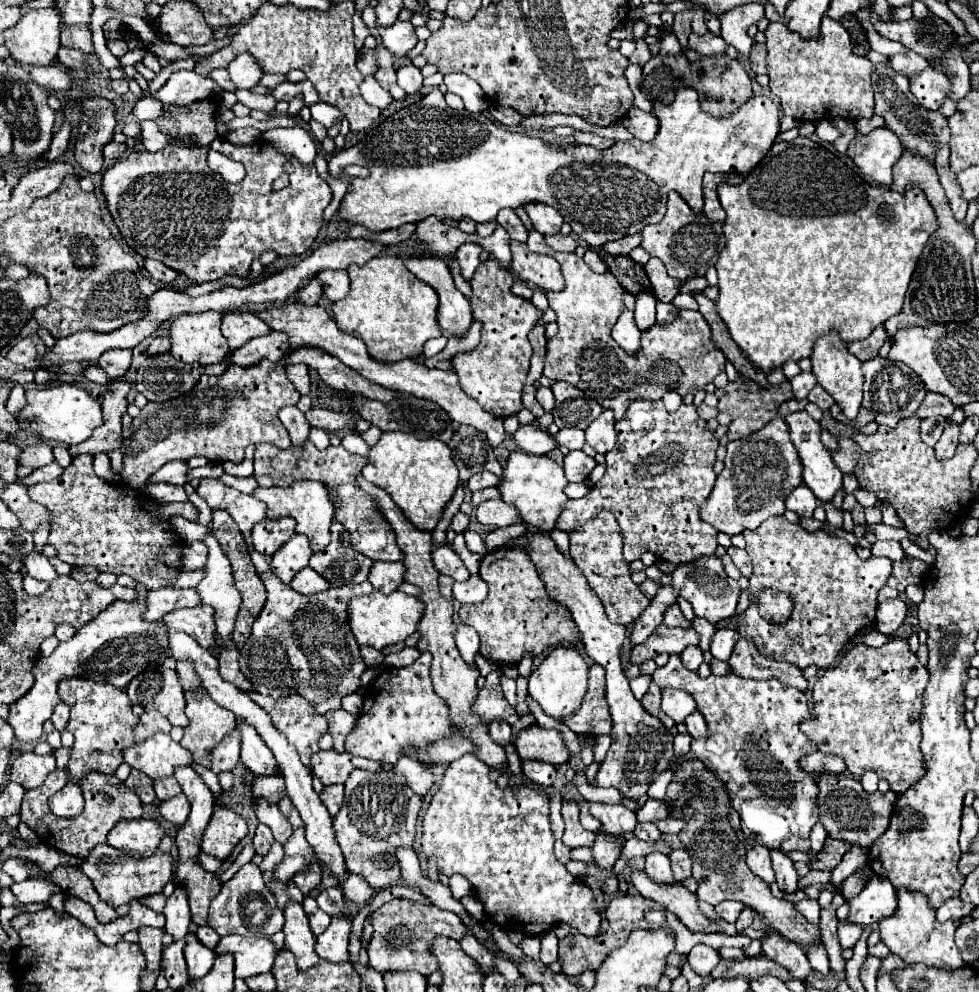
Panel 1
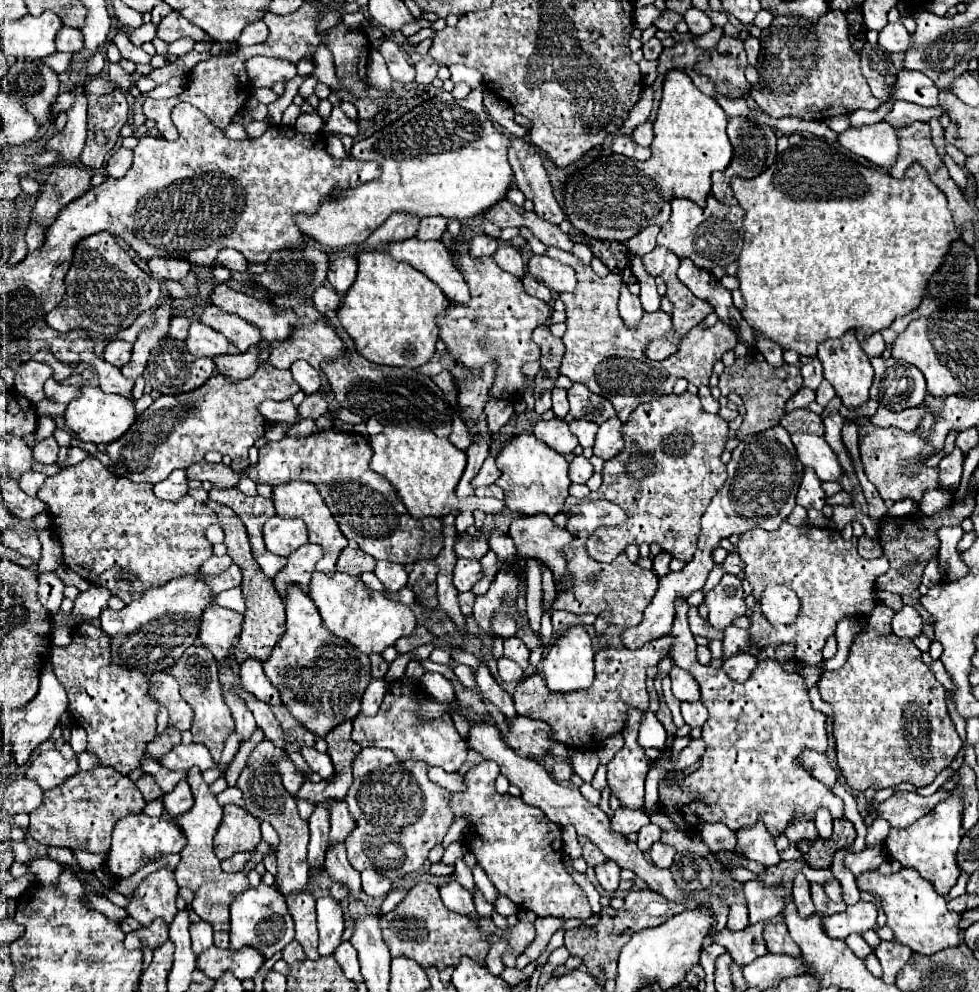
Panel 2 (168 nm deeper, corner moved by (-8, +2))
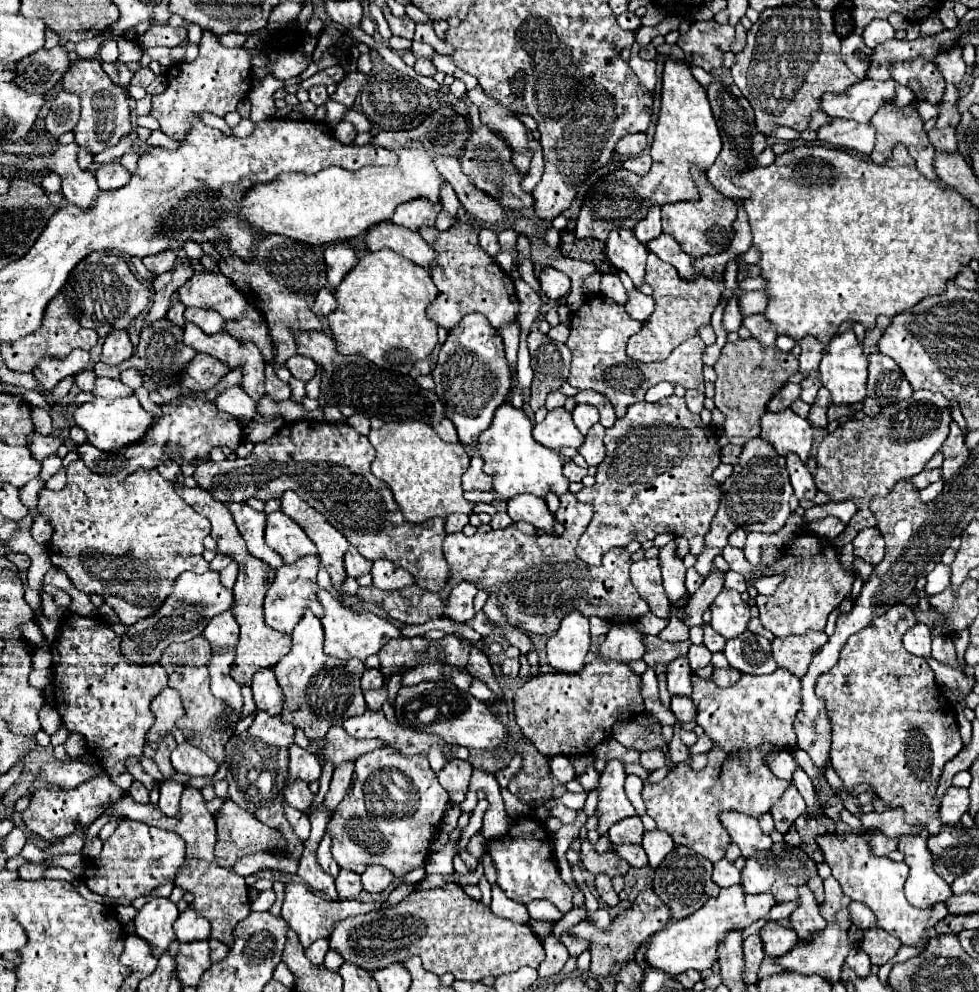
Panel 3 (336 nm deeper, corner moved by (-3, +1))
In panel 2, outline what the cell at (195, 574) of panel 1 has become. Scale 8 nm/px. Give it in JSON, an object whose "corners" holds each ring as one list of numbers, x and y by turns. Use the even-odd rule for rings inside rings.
{"corners":[[212,556,210,560,206,560,206,562,200,566,200,574,216,576,216,574,224,572,230,564,232,564,232,560,230,560,228,556]]}

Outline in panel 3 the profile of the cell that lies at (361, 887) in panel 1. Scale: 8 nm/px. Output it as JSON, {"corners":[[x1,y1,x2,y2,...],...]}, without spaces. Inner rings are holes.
{"corners":[[371,865,365,869,363,877,363,889,369,893,383,893,391,883,393,883,393,875,391,871,383,869,381,865]]}

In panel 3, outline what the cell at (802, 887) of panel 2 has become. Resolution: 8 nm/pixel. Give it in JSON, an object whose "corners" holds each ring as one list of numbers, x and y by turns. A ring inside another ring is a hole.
{"corners":[[799,887,799,909,789,917,791,925,801,943,811,941,811,937,827,927,827,921,819,913,819,903,807,887]]}

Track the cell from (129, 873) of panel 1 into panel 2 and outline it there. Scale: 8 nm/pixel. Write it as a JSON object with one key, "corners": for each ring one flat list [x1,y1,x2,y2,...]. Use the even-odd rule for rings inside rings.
{"corners":[[160,868,138,884,138,888,128,898,126,912,142,926,148,926,158,916,170,924,178,912,176,896,178,886,174,882,174,872]]}

